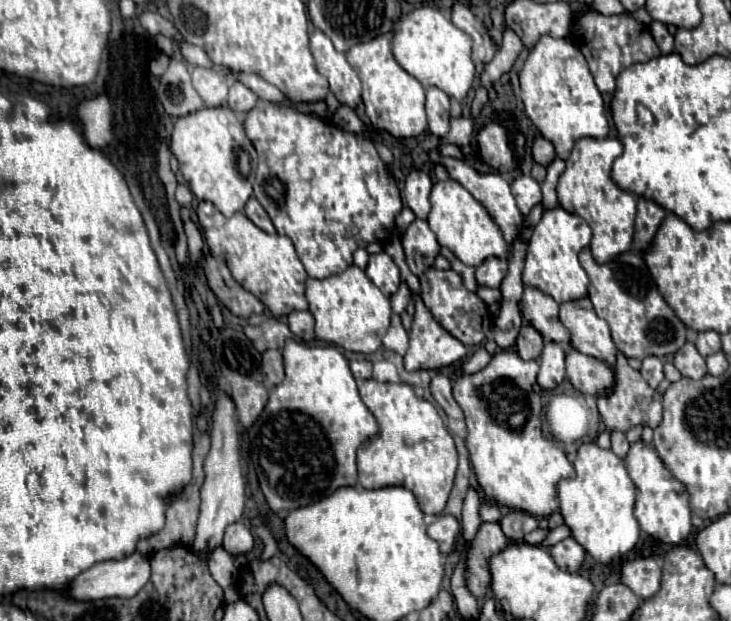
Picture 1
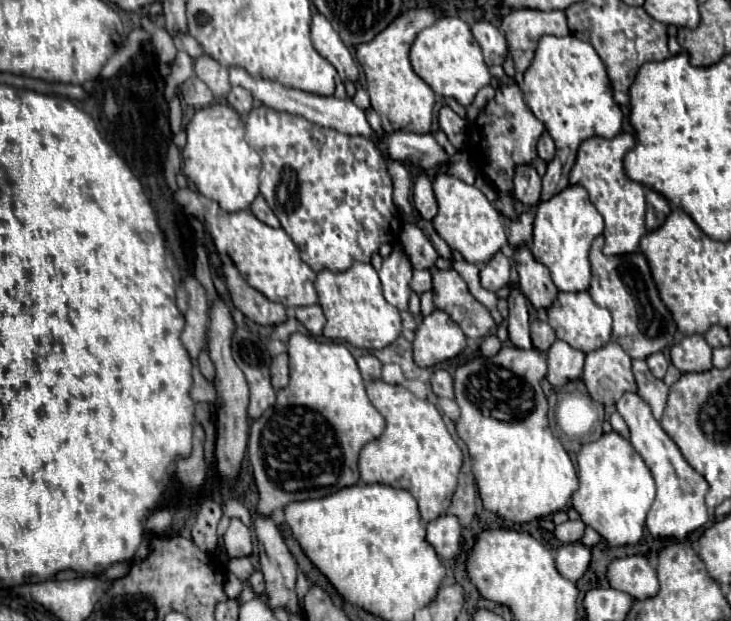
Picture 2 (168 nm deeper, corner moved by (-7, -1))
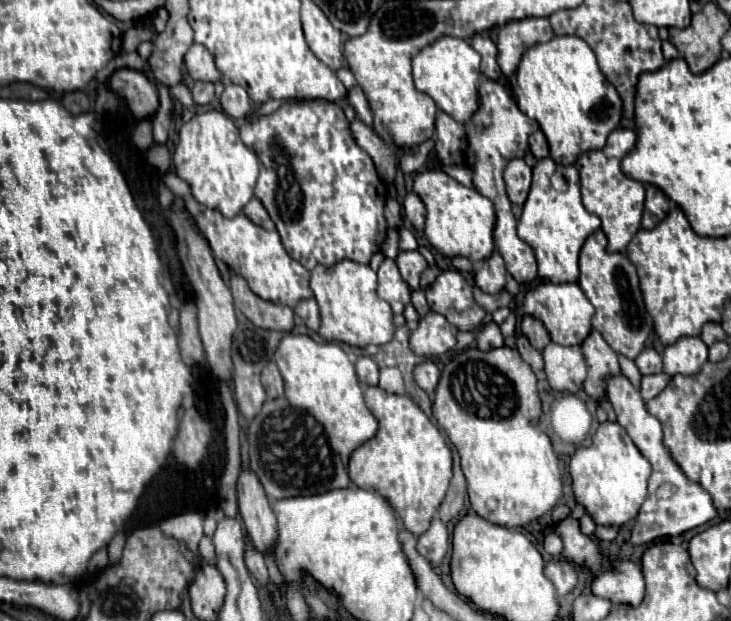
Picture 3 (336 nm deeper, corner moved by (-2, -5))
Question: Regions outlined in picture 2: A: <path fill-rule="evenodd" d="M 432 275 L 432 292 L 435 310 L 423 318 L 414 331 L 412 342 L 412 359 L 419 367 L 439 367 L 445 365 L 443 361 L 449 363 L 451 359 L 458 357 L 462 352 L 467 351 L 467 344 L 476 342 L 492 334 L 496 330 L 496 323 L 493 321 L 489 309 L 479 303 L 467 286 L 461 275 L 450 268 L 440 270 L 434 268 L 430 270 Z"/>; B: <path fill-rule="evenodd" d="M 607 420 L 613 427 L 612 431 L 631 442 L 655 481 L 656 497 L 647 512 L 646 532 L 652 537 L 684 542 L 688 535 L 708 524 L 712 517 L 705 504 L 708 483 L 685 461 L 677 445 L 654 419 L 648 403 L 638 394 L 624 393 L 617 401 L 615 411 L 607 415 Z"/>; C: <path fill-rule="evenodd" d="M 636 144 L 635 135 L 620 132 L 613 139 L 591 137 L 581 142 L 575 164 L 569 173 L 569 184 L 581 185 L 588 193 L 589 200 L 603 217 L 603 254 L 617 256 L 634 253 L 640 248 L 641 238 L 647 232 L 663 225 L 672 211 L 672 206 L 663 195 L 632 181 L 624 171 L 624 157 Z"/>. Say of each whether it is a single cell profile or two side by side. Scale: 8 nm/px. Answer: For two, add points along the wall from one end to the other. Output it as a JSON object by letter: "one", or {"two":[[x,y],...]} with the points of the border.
{"A":{"two":[[436,308],[442,310],[457,325],[469,342]]},"B":{"two":[[615,411],[619,413],[628,426],[628,439]]},"C":{"two":[[645,188],[644,224],[647,231]]}}

